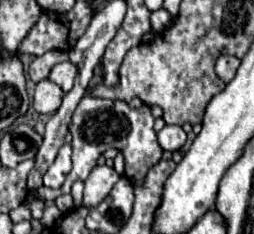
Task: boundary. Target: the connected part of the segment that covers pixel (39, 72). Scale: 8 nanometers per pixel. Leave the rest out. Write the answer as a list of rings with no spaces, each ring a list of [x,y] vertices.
[[[48,51],[40,57],[36,57],[32,63],[30,63],[30,69],[28,69],[28,75],[34,83],[42,81],[48,77],[48,73],[52,71],[54,65],[62,63],[62,61],[68,61],[68,51]]]

